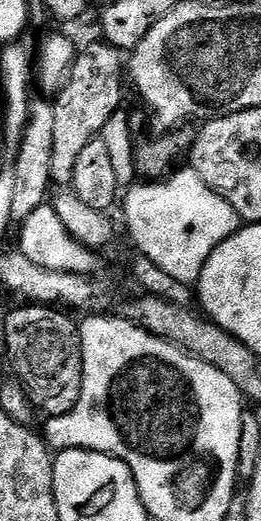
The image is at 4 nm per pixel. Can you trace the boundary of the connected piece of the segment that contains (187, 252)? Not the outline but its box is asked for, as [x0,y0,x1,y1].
[122,169,241,280]

